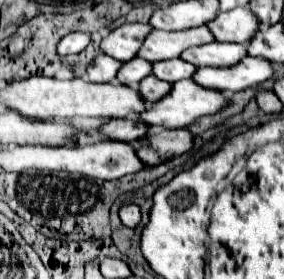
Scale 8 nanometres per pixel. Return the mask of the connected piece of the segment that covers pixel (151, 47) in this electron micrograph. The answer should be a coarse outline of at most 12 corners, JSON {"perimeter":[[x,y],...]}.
{"perimeter":[[205,25],[157,31],[137,55],[153,61],[179,57],[193,45],[213,41]]}

